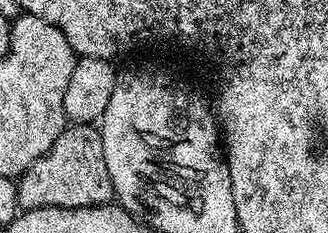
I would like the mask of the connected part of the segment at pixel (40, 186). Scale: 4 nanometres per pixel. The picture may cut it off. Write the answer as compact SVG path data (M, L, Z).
M68 125L48 152L24 170L16 183L16 201L24 211L47 207L103 207L113 198L102 137L92 125Z

